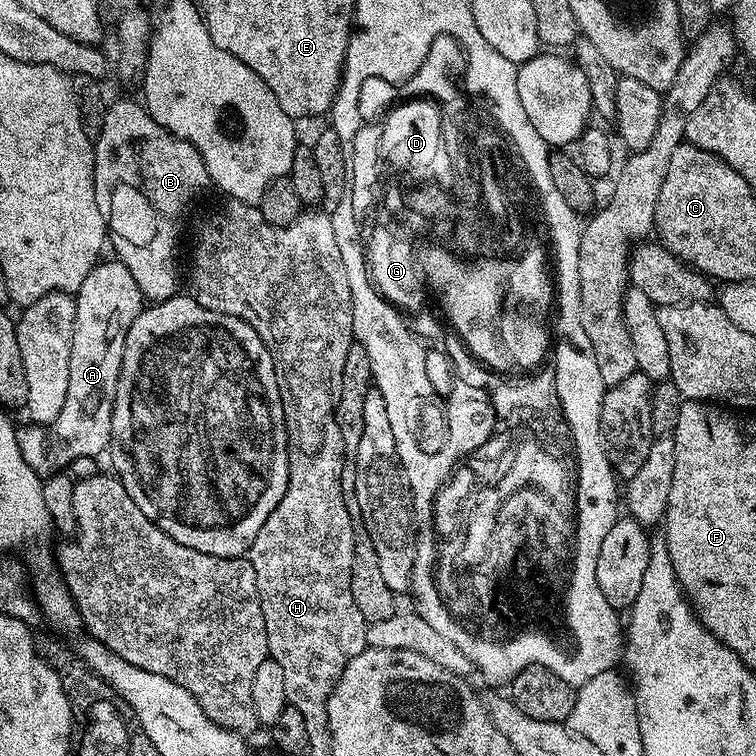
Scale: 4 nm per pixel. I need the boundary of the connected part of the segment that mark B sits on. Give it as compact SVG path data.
M139 99L136 100L116 100L107 105L104 109L104 121L102 130L94 138L94 198L98 198L98 210L102 210L102 218L108 224L108 240L116 247L115 255L124 263L126 270L134 274L134 282L138 282L138 290L142 290L145 301L159 302L169 300L171 296L177 295L176 288L176 247L180 244L180 219L184 216L184 207L203 190L209 187L208 171L206 162L202 162L202 154L193 144L170 134L148 113L147 108Z

